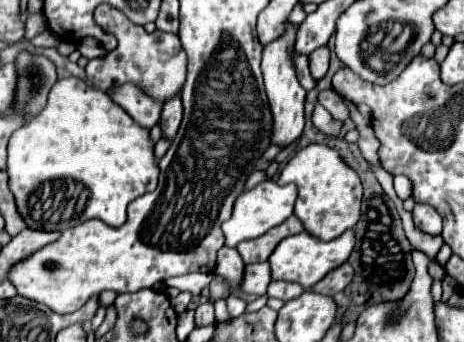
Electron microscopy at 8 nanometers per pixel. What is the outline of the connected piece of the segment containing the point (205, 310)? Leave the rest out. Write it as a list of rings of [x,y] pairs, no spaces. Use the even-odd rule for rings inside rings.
[[[204,302],[196,308],[196,324],[204,326],[204,324],[214,324],[214,304],[212,302]]]

